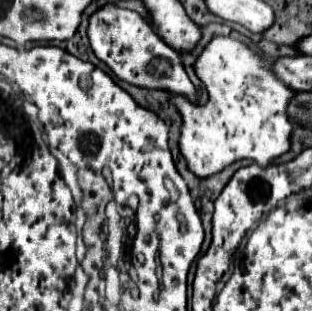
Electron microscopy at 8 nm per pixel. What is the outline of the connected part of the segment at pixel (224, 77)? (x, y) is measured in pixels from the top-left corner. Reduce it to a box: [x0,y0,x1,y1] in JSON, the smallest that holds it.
[169,36,295,178]

